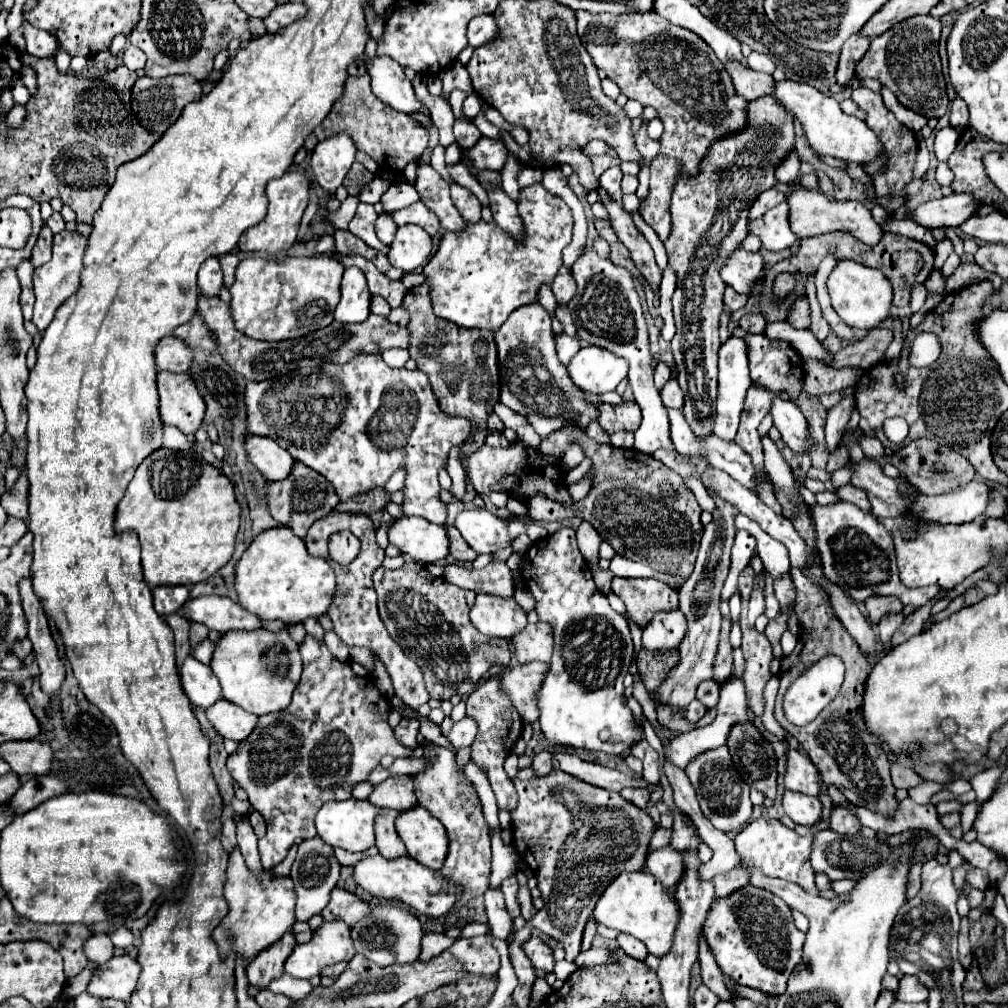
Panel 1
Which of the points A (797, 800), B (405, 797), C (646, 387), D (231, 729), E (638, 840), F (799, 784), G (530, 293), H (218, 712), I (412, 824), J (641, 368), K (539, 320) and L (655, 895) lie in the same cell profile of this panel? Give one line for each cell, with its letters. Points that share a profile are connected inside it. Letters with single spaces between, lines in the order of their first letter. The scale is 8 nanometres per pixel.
A
B
C J
D H
E
F
G
I
K
L

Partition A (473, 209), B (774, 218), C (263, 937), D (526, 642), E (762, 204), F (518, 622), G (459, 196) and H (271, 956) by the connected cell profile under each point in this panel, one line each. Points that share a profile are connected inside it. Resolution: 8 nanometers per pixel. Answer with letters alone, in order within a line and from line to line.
A G
B
C
D
E
F
H

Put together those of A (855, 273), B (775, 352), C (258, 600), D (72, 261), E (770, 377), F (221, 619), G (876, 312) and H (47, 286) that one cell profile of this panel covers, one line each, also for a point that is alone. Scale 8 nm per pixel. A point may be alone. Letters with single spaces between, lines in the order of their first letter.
A G
B E
C
D H
F

